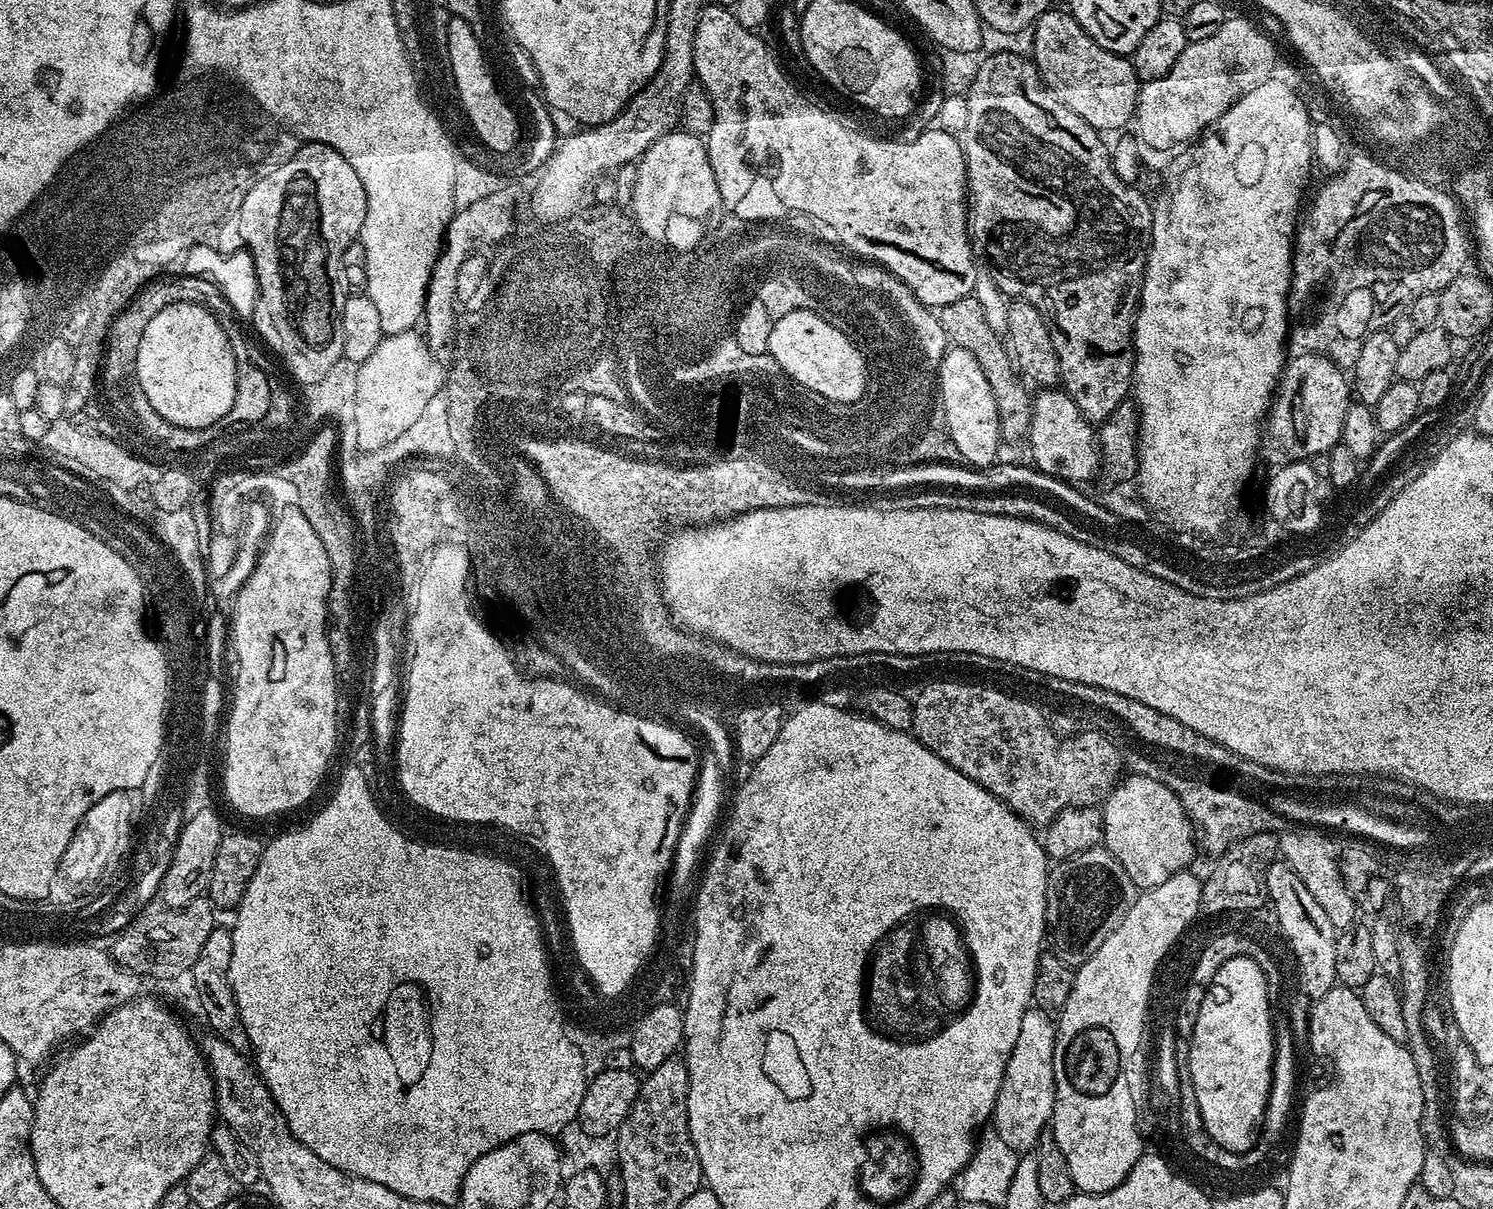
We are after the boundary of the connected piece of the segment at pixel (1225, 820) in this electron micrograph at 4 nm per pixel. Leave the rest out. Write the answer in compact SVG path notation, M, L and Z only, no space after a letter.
M1174 768L1163 777L1164 784L1178 797L1183 809L1191 817L1199 830L1198 842L1201 849L1218 858L1237 842L1256 833L1275 833L1283 827L1283 819L1269 810L1267 803L1248 798L1238 792L1214 786L1204 780L1194 778L1186 771Z

